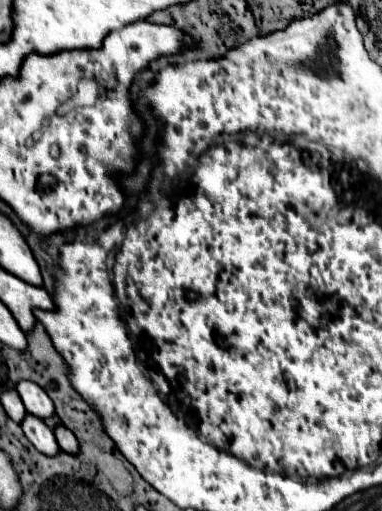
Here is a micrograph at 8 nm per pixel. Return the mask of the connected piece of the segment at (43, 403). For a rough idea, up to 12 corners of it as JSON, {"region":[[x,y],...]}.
{"region":[[19,383],[27,413],[55,415],[51,397],[37,383]]}

